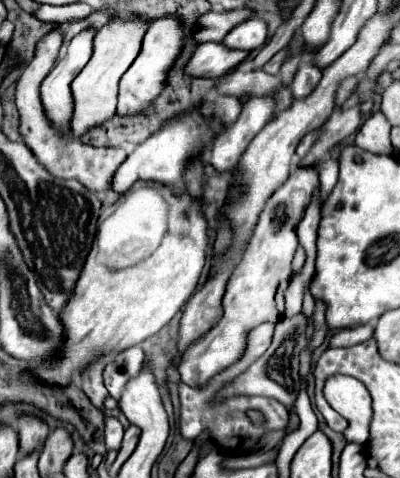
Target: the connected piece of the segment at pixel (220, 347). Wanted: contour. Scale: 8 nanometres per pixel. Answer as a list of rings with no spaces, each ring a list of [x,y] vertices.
[[[292,168],[290,178],[270,196],[266,202],[260,220],[254,228],[254,234],[242,254],[242,260],[234,268],[230,282],[224,294],[224,316],[222,320],[200,338],[200,342],[192,344],[182,362],[180,362],[180,376],[182,382],[192,388],[202,388],[208,380],[228,366],[236,364],[244,350],[246,338],[252,328],[264,322],[276,324],[284,316],[284,290],[288,288],[294,272],[292,272],[292,258],[298,246],[296,226],[304,216],[304,210],[312,198],[314,188],[318,186],[318,170],[300,170]]]

